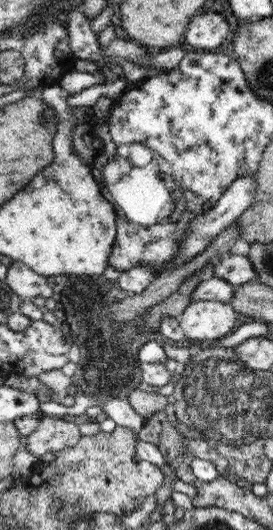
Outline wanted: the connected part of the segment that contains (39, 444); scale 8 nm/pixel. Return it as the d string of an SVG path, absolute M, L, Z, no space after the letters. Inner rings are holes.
M39 416L37 429L27 436L24 448L37 458L46 453L57 455L79 443L77 426L72 418Z

